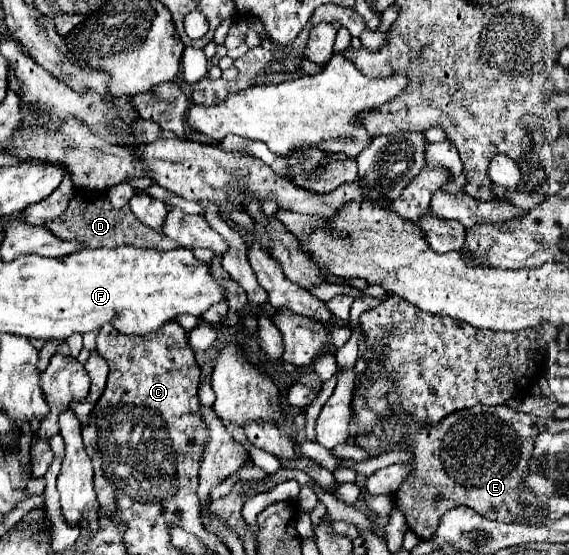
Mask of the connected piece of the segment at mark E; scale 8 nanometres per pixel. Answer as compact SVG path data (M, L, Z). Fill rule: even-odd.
M475 405L471 409L457 411L453 415L443 417L443 421L439 421L439 425L415 425L415 421L411 421L411 417L407 417L407 413L399 413L399 415L391 413L391 417L383 417L381 427L375 429L375 433L357 435L355 441L361 449L369 451L371 455L375 455L375 451L379 451L379 447L391 447L393 443L405 443L409 447L407 451L413 455L409 465L413 465L413 471L395 491L393 503L397 509L401 509L405 513L409 529L419 539L431 539L439 527L441 517L459 505L467 505L487 519L499 519L497 522L507 521L507 519L513 521L509 523L520 520L525 525L527 521L523 520L521 513L523 513L523 508L533 504L532 499L535 499L525 483L525 477L529 473L529 459L531 459L531 453L535 447L535 439L543 429L545 429L545 419L541 419L537 415L513 411L509 405L499 405L499 407ZM447 435L449 435L449 471L441 457Z

